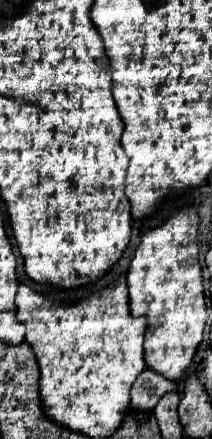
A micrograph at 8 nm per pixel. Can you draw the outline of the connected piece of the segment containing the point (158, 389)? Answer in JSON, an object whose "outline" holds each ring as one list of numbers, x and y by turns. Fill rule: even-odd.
{"outline":[[143,369,131,387,131,407,139,411,151,411,163,393,177,391,175,382,165,379,161,373,153,369]]}

